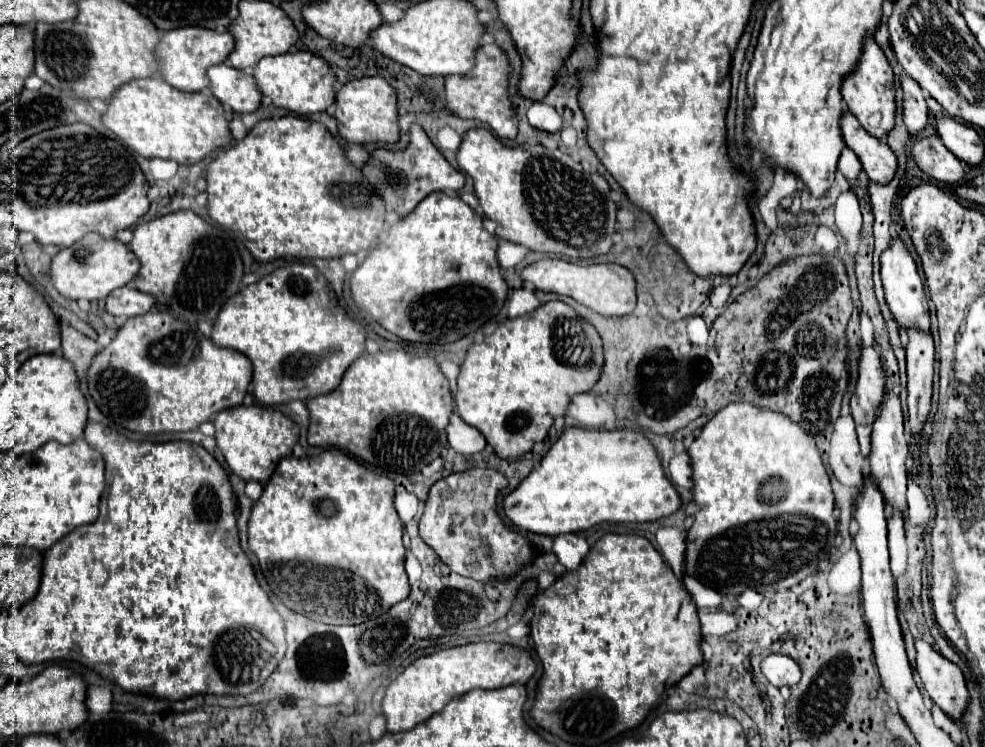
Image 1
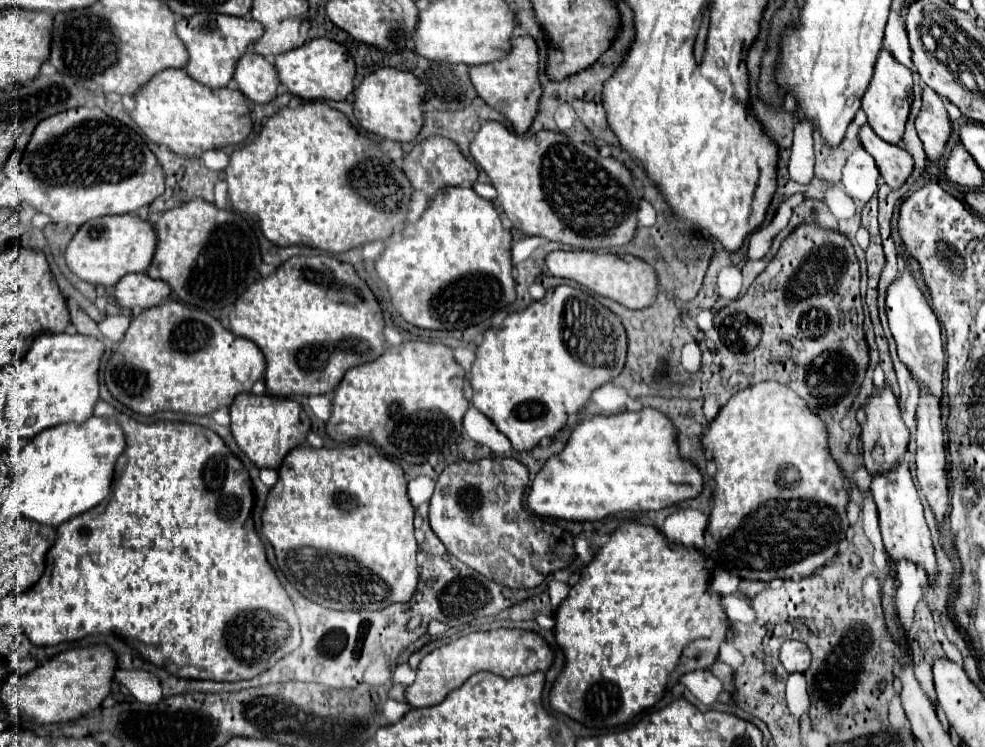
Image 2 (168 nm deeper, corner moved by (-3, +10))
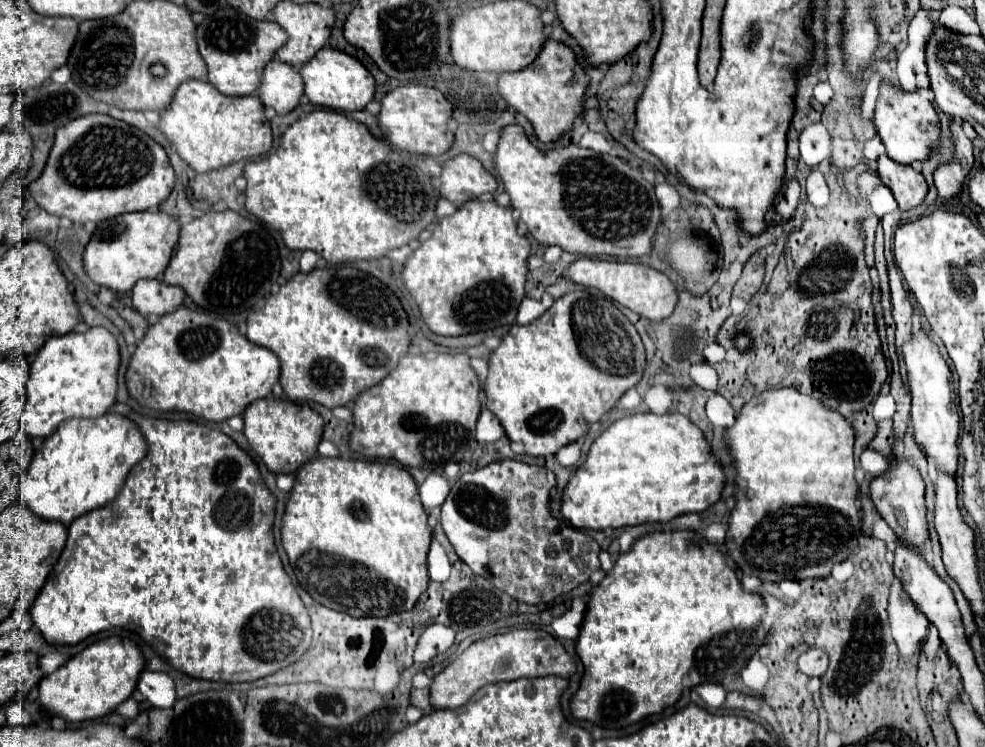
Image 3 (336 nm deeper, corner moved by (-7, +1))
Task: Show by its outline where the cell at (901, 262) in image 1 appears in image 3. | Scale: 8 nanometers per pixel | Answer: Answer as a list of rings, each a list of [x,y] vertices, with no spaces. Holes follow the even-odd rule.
[[[917,329],[903,343],[903,361],[907,365],[907,387],[913,399],[911,419],[915,425],[915,441],[921,445],[927,457],[935,461],[937,467],[955,475],[957,471],[957,435],[959,435],[959,413],[955,405],[953,375],[949,365],[939,353],[935,341],[925,329]]]

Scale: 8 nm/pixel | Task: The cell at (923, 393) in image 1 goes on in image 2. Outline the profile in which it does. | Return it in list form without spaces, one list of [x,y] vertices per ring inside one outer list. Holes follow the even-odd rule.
[[[927,392],[919,396],[917,408],[917,482],[921,492],[927,498],[927,504],[935,516],[935,522],[941,526],[947,506],[949,506],[949,488],[947,488],[947,458],[945,458],[945,442],[943,442],[943,424],[937,408],[937,400]]]

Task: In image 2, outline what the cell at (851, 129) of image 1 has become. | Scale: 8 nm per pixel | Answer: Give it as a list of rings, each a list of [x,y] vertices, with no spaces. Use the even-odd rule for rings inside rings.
[[[865,124],[859,130],[859,138],[861,138],[863,148],[875,158],[885,184],[893,190],[903,186],[913,172],[913,156],[907,150],[887,144],[879,136],[875,136],[875,132],[871,132],[869,124]]]

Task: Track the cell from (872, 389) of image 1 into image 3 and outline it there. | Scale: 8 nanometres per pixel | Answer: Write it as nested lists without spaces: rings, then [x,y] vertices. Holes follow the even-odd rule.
[[[905,455],[893,457],[889,469],[871,481],[869,493],[871,493],[871,499],[873,499],[879,515],[883,519],[887,515],[887,523],[897,533],[897,537],[901,537],[905,543],[909,543],[911,547],[925,553],[925,547],[923,547],[923,543],[927,539],[927,519],[925,519],[925,499],[923,499],[925,483],[919,475],[919,469]],[[885,477],[887,477],[887,485],[885,485]]]

